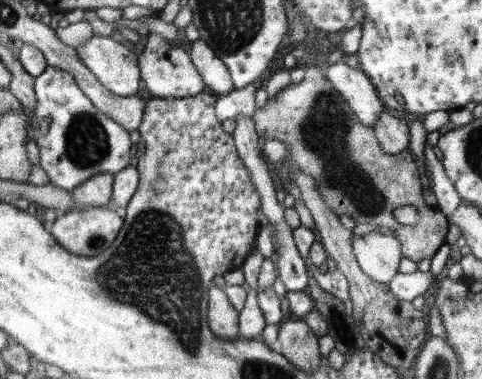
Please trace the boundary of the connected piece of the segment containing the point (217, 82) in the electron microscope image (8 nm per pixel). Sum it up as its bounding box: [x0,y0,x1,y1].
[189,39,234,96]

